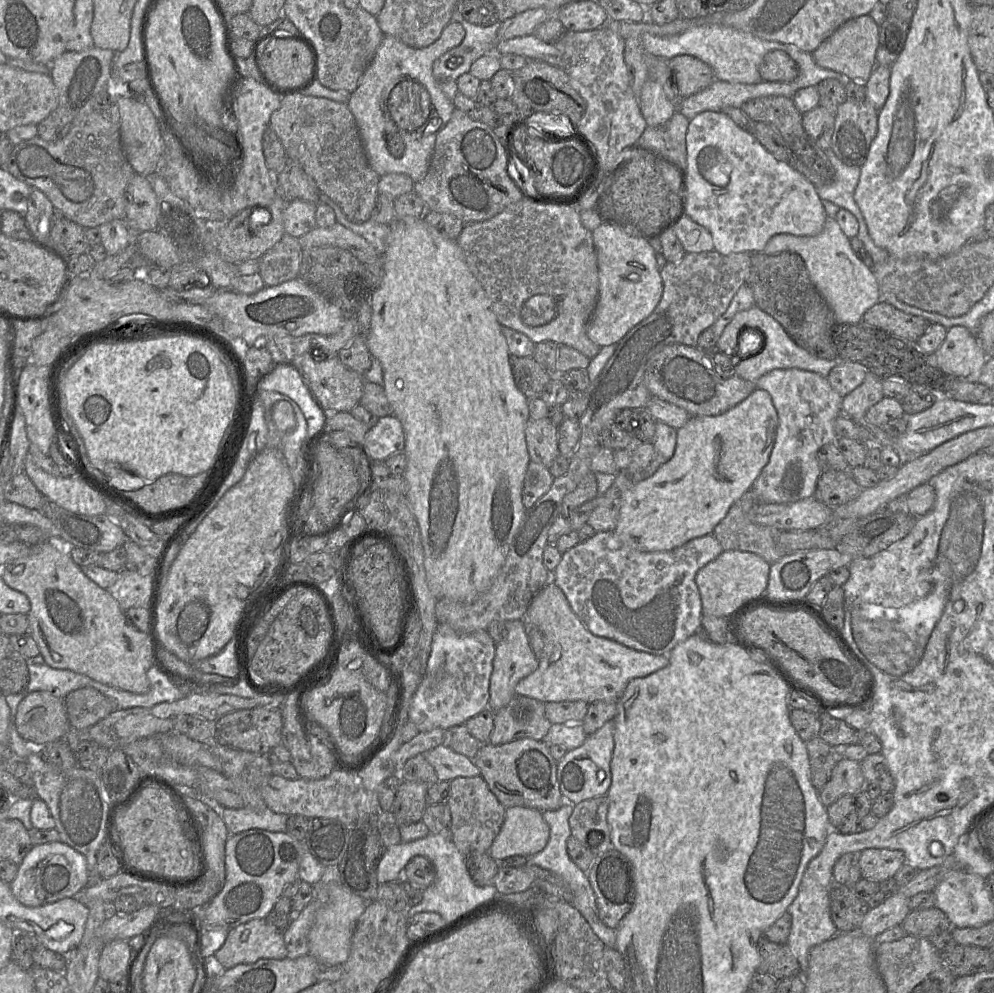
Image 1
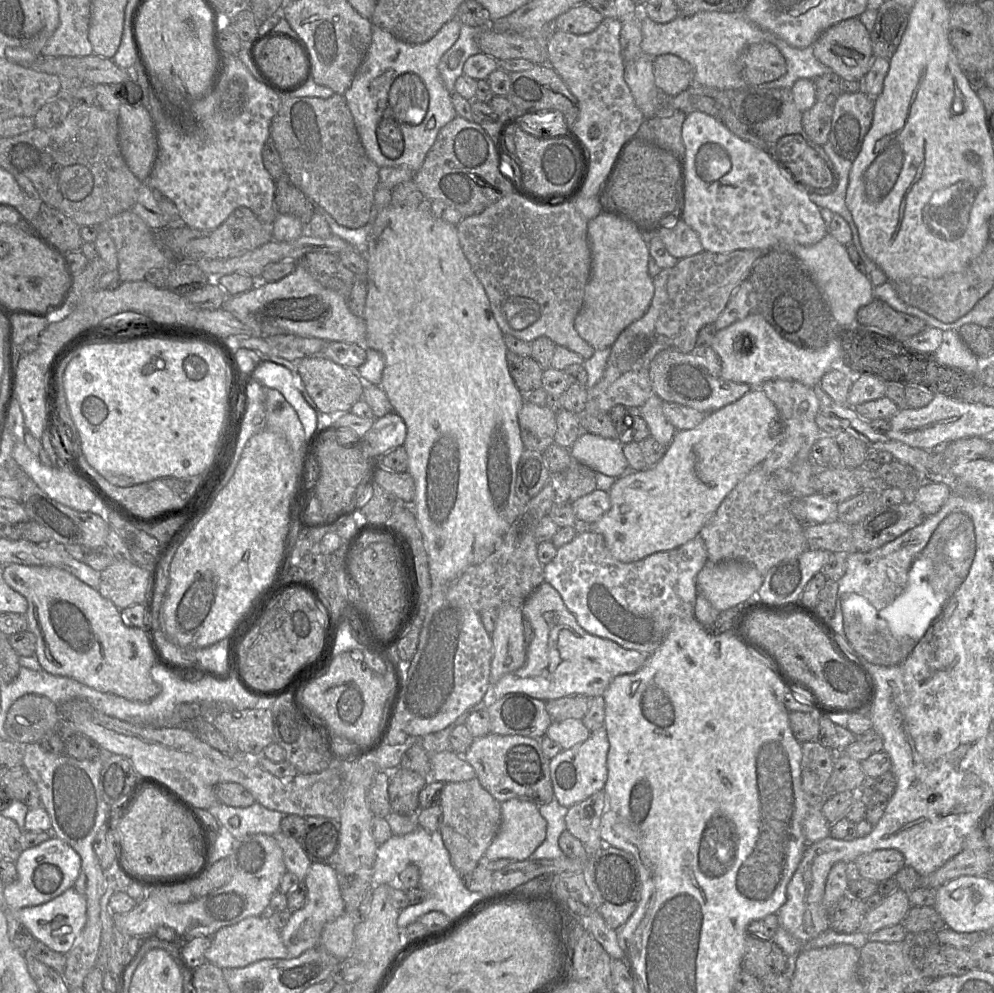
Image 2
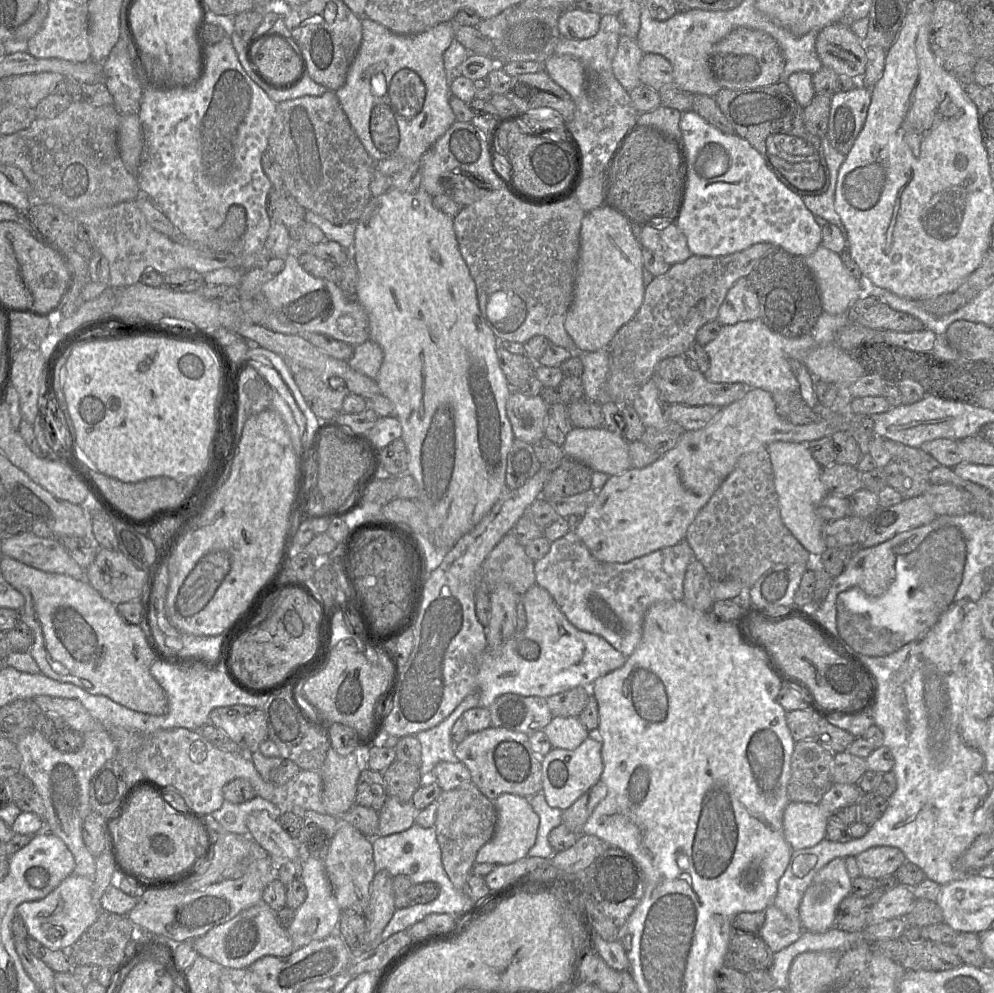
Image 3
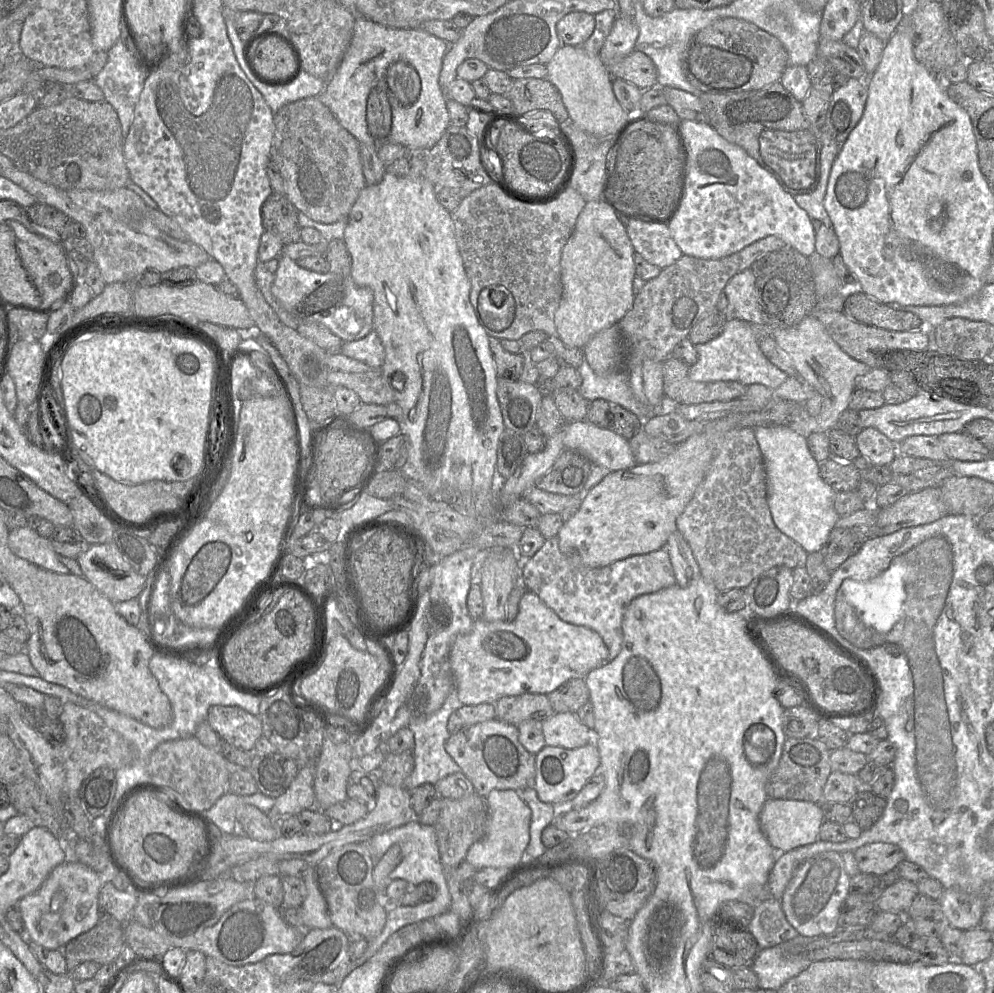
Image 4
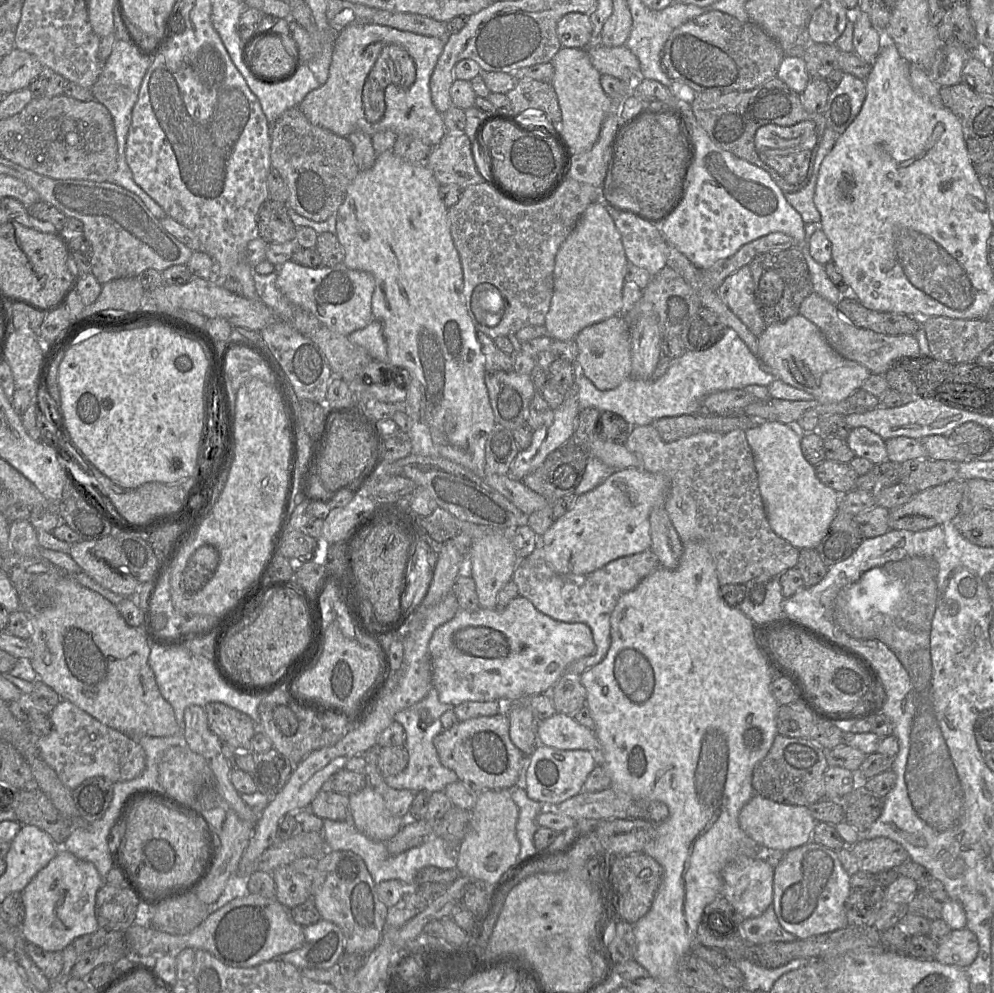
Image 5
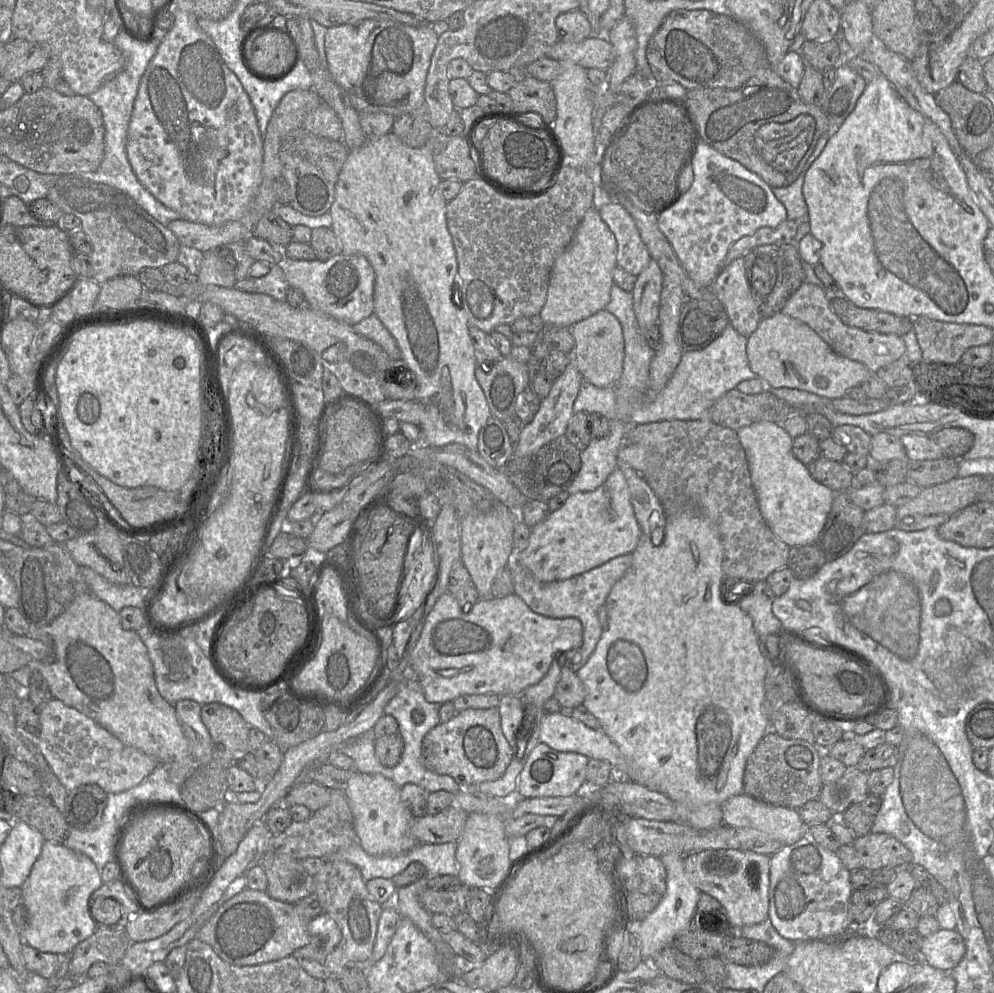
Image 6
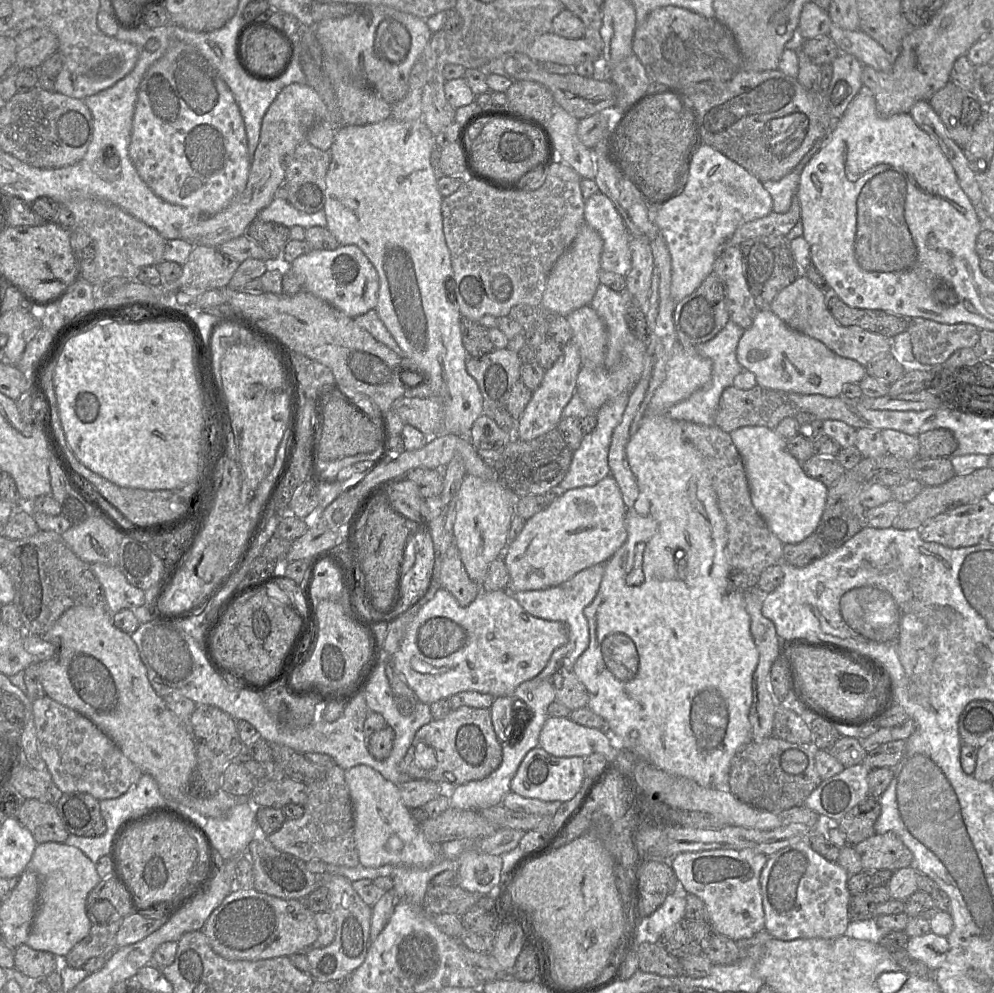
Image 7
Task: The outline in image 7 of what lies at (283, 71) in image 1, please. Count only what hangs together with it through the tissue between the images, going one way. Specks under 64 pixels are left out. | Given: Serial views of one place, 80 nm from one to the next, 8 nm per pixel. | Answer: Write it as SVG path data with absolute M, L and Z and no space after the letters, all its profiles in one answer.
M265 28L249 30L241 45L246 66L263 76L281 72L291 58L289 46L275 32Z

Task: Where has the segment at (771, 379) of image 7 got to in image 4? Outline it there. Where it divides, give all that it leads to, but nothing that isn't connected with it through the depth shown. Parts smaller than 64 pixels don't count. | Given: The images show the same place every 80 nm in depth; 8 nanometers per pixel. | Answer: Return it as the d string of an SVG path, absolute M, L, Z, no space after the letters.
M814 315L804 318L799 324L790 328L771 329L772 338L789 355L796 376L803 385L807 385L822 397L822 408L818 416L804 418L803 421L793 421L788 426L805 438L812 433L828 433L834 429L840 415L849 409L852 394L856 389L856 378L867 374L870 368L847 355Z

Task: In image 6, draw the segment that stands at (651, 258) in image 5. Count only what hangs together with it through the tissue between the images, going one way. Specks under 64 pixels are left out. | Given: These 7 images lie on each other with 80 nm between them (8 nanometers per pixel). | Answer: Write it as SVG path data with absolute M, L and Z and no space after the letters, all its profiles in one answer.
M617 202L598 209L617 242L617 267L638 276L651 260L631 215Z

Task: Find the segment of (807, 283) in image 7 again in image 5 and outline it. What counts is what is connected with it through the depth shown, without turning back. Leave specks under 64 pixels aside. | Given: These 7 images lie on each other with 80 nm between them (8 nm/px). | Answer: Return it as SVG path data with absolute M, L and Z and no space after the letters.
M815 292L804 299L798 314L815 324L838 354L865 366L871 374L885 375L900 359L920 356L919 343L914 335L885 335L856 327L840 315L835 305Z

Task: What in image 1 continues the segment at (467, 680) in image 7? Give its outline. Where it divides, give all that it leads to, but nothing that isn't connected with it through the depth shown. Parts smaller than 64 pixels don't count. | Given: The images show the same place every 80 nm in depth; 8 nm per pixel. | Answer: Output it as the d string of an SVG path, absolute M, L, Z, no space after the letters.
M548 582L533 598L523 622L530 622L543 634L544 648L538 658L538 668L516 685L516 694L545 702L582 700L587 704L595 701L617 701L628 683L634 678L648 676L669 664L669 655L654 655L634 650L612 639L591 633L572 610L562 590L553 582Z

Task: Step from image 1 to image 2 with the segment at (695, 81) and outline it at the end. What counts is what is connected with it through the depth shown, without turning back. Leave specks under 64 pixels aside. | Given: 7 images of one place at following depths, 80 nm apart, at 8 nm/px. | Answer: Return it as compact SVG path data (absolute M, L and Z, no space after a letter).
M673 54L653 59L655 85L666 96L677 96L688 90L694 79L694 69L687 61Z

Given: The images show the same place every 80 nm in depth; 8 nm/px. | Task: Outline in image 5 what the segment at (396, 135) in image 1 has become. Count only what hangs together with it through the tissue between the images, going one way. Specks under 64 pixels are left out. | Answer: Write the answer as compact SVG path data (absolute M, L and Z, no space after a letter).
M363 24L352 25L344 28L337 33L336 39L334 41L332 60L330 63L329 75L326 83L309 92L305 96L303 101L299 104L299 108L313 125L327 129L341 137L347 137L354 131L362 131L371 137L379 132L392 131L396 135L411 134L418 137L423 143L427 144L428 146L435 147L446 135L446 129L444 126L443 115L440 114L433 105L429 83L433 70L443 51L443 47L444 39L419 35L409 31L401 31L389 26Z

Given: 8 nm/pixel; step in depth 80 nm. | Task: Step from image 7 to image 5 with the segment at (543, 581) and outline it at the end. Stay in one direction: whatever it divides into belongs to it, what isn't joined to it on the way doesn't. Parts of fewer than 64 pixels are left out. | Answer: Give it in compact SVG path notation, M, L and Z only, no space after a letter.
M641 467L615 470L596 488L579 495L572 509L539 536L547 564L560 574L587 574L619 557L649 550L652 544L649 517L654 508L664 507L668 491L669 480L662 474L650 473Z

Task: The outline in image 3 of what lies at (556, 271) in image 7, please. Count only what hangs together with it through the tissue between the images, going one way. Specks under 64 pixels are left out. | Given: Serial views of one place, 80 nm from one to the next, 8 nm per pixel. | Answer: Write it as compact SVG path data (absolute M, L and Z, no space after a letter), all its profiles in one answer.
M598 207L585 213L580 230L573 300L564 322L566 331L580 350L592 352L608 349L617 331L638 312L646 288L643 284L642 249L638 240L638 229L634 229L617 212Z

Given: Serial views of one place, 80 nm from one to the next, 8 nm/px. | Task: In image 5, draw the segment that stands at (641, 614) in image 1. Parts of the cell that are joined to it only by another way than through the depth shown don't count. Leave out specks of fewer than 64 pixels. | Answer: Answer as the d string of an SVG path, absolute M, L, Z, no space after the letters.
M539 542L528 557L519 560L512 580L517 584L519 595L530 600L540 612L558 621L582 622L590 627L596 645L594 653L572 662L565 671L565 674L581 675L606 656L611 643L610 617L620 597L637 587L660 566L658 557L649 549L619 557L587 574L560 574L547 564Z

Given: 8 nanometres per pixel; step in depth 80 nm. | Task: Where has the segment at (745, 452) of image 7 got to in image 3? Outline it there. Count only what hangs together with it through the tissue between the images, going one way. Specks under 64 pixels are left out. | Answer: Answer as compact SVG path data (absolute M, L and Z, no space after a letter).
M776 441L768 444L766 450L773 468L781 520L811 556L819 558L827 548L824 539L825 522L817 514L818 505L828 494L821 481L822 467L804 443Z

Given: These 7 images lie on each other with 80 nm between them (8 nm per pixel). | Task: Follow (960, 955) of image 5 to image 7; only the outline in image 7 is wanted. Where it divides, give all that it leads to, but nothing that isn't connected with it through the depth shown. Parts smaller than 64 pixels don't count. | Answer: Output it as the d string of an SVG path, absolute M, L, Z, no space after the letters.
M929 932L923 936L911 937L906 945L909 955L936 971L945 961L949 943L947 937Z

